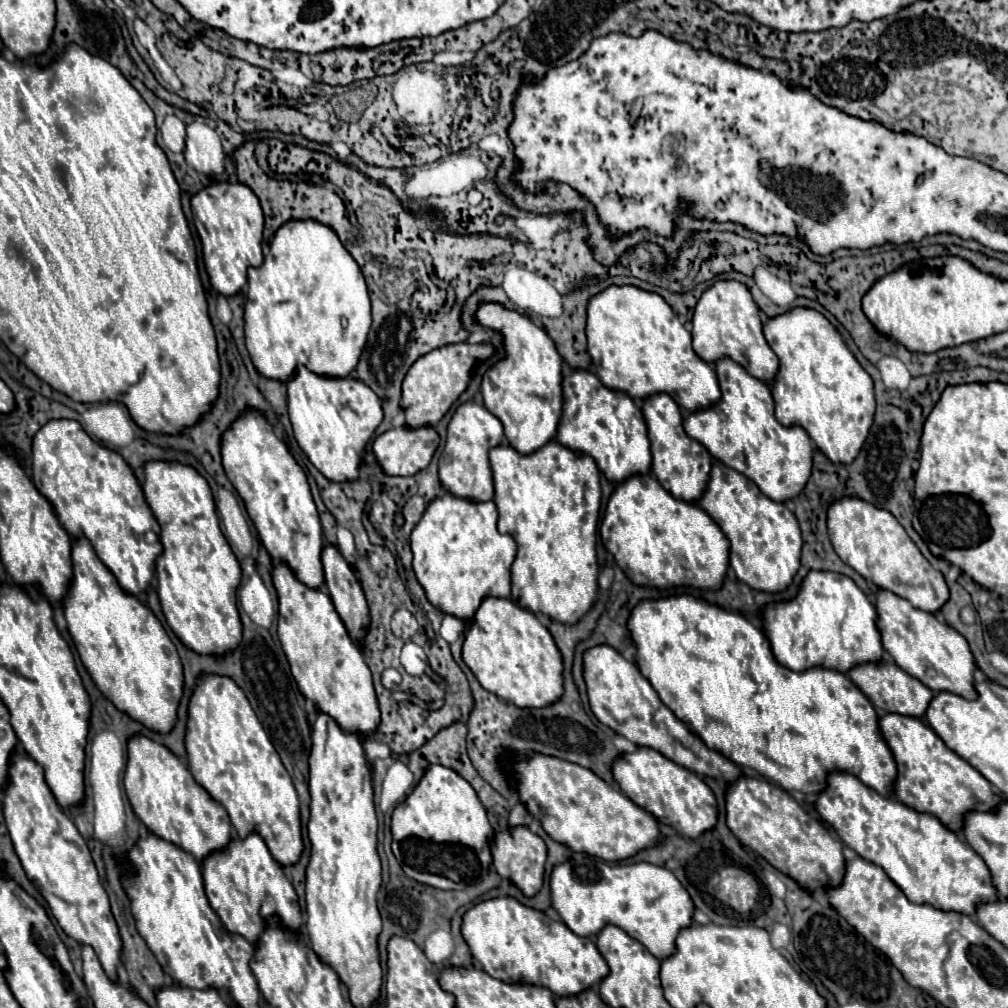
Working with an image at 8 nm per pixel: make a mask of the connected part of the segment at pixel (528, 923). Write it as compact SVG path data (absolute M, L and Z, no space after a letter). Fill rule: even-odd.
M492 897L476 903L462 917L462 937L482 969L500 981L544 985L554 995L580 993L608 975L608 965L588 937L574 935L562 921L522 905L514 897Z

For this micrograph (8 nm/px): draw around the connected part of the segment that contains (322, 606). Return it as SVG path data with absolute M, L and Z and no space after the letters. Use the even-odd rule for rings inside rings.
M284 561L274 563L272 583L280 601L278 639L304 697L334 717L344 731L358 731L362 735L374 731L380 721L380 711L372 687L372 673L362 657L360 645L346 631L328 593L310 589L298 581L296 573Z

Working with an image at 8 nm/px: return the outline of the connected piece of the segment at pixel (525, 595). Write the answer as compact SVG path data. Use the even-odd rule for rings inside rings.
M548 441L544 447L528 455L502 443L490 449L490 465L496 487L494 501L498 507L498 531L508 533L518 545L512 563L512 599L528 611L544 613L562 623L576 623L594 605L598 593L596 531L600 515L600 471L594 459L556 441Z

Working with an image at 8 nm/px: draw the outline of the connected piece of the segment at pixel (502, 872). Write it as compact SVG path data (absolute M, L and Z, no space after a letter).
M524 825L496 829L490 847L492 847L492 863L500 877L506 877L514 885L518 885L526 897L532 897L542 887L542 875L544 875L544 863L546 863L546 843L536 833L532 833Z

